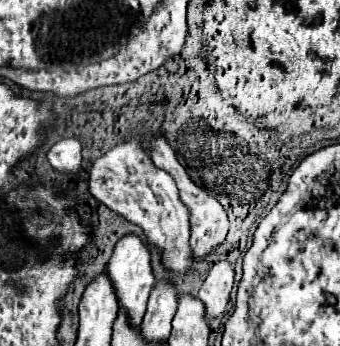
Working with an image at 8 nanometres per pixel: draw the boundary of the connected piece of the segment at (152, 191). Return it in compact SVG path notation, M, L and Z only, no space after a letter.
M138 135L122 145L116 145L94 161L90 169L90 193L112 211L140 225L148 237L148 243L164 251L162 261L166 267L184 273L186 267L192 265L192 249L188 245L188 209L178 199L174 179L166 171L154 167L150 155L140 147Z

